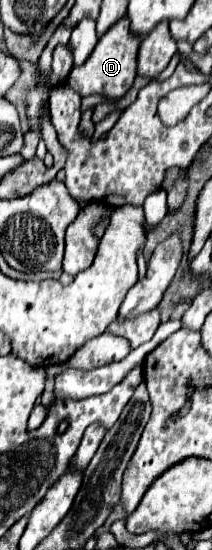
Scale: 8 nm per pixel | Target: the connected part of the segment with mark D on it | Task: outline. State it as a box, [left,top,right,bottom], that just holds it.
[66,18,140,102]

